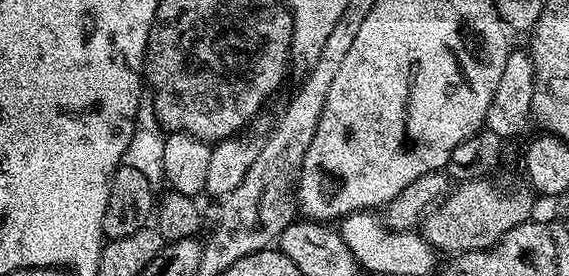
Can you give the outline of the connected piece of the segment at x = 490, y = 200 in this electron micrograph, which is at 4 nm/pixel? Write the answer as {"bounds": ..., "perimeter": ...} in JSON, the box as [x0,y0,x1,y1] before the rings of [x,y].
{"bounds":[423,178,534,254],"perimeter":[[[482,178],[458,183],[449,195],[426,215],[423,235],[434,250],[441,254],[488,250],[494,248],[508,232],[515,230],[515,226],[530,223],[534,215],[534,193],[528,187],[500,188],[491,181],[492,179]]]}

